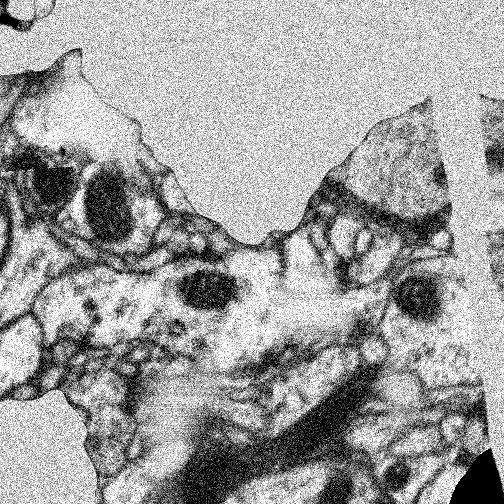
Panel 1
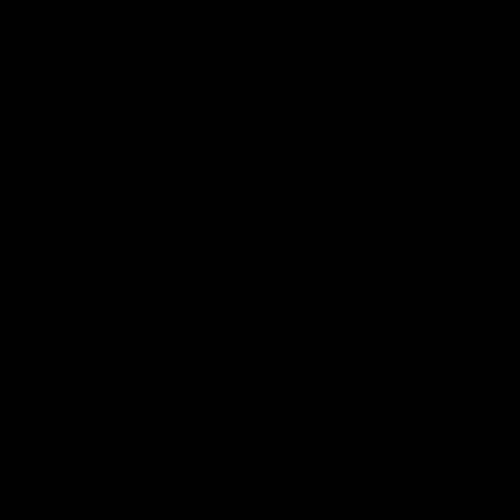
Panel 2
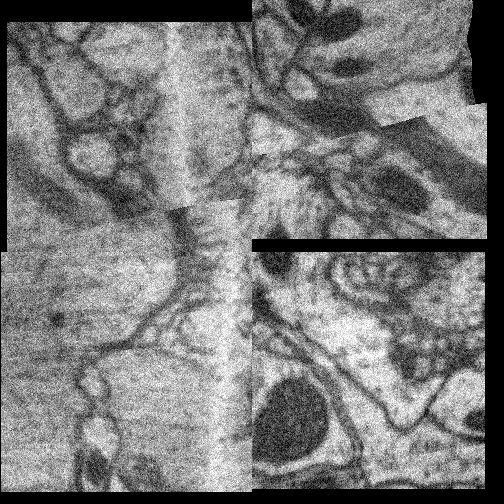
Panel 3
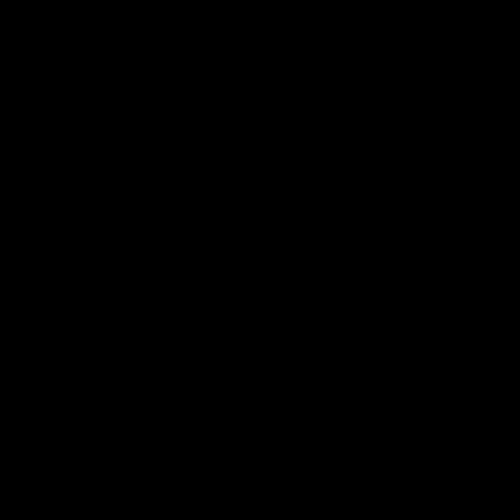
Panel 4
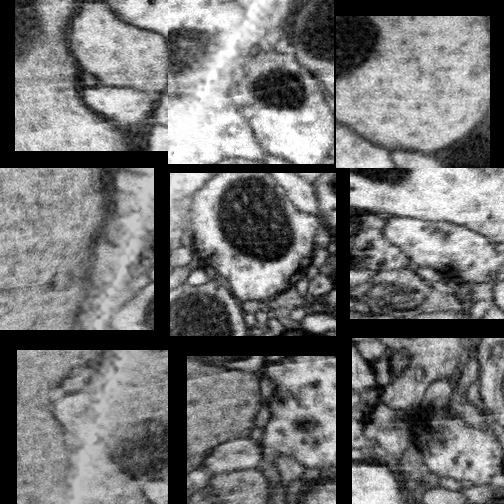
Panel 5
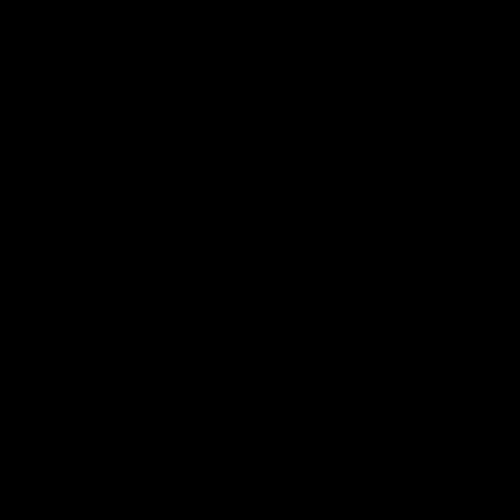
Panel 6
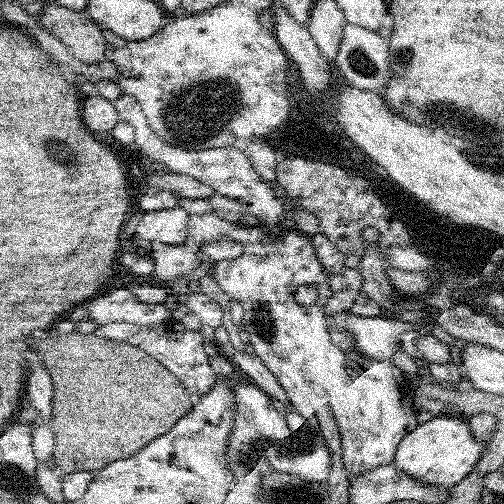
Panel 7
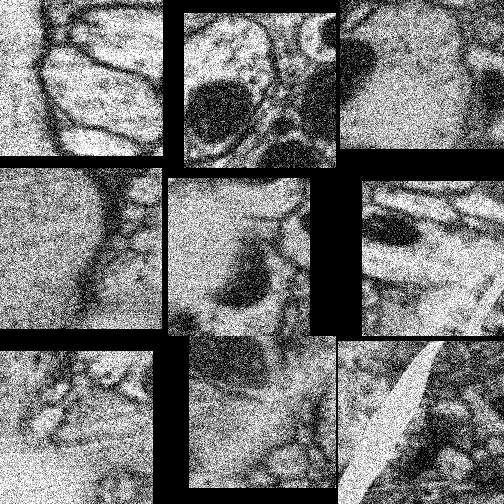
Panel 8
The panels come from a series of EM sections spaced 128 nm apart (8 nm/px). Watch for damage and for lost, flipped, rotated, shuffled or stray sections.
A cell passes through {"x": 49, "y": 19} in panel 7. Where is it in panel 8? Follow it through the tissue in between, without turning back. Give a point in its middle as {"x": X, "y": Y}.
{"x": 99, "y": 97}

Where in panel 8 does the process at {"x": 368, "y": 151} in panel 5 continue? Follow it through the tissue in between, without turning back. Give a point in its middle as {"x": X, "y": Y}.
{"x": 435, "y": 208}

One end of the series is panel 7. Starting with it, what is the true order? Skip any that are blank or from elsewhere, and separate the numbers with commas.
7, 1, 3, 5, 8

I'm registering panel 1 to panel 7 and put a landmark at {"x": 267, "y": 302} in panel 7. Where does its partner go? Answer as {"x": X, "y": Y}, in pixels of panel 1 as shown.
{"x": 211, "y": 301}

